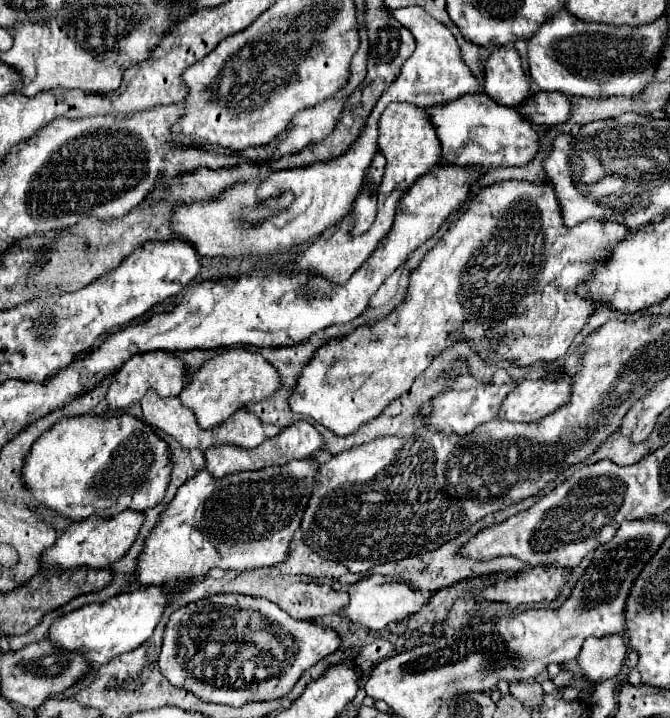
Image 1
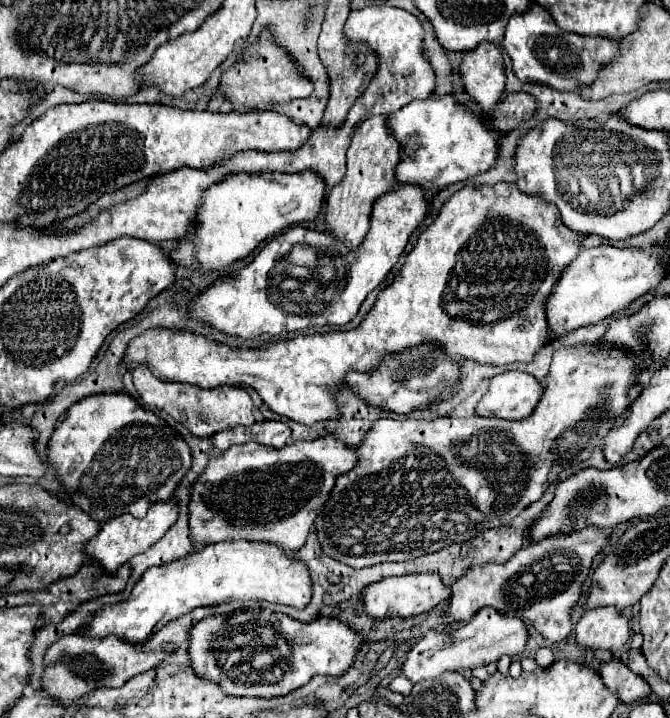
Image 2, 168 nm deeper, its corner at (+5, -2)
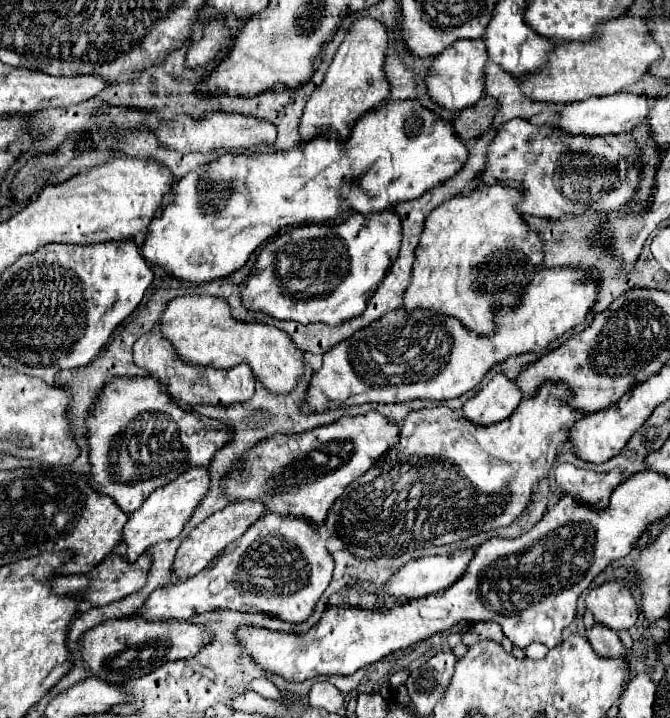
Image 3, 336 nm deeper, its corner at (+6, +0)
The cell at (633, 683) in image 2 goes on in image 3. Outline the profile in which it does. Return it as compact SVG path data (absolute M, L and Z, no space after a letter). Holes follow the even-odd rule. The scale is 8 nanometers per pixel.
M594 624L592 628L588 628L586 638L600 656L624 656L626 654L618 634L602 624Z

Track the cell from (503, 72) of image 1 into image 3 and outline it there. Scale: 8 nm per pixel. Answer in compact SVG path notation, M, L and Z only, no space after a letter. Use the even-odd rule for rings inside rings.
M458 40L452 46L444 48L442 54L436 56L432 62L428 76L426 76L426 88L438 106L458 112L464 110L466 106L474 106L484 96L484 86L482 86L482 66L486 64L488 54L484 40Z

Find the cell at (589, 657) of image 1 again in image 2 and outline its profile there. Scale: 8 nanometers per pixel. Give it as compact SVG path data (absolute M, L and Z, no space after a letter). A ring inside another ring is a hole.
M597 608L577 622L575 636L583 650L607 650L619 654L629 640L629 620L615 612L615 608Z

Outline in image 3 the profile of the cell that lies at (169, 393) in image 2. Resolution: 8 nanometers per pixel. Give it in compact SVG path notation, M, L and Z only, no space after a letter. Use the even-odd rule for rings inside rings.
M152 328L144 336L140 336L134 344L134 362L142 368L148 370L150 376L162 380L168 388L170 394L176 402L186 404L186 406L196 406L196 404L234 404L234 402L244 402L252 398L254 394L254 372L248 362L240 362L232 368L214 368L214 366L200 366L184 360L164 338L164 334L158 328Z

